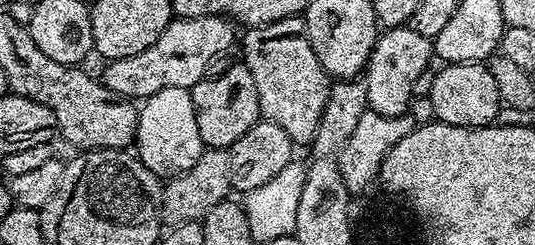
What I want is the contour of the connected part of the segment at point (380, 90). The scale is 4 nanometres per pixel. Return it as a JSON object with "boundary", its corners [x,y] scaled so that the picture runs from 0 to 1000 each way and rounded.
{"boundary":[[[723,114],[701,159],[701,192],[682,290],[682,331],[686,339],[686,424],[699,465],[740,482],[763,461],[764,416],[759,400],[746,400],[746,384],[768,392],[772,343],[779,331],[779,310],[794,294],[809,253],[809,171],[802,155],[768,147],[755,196],[746,176],[748,127],[738,114]]]}

